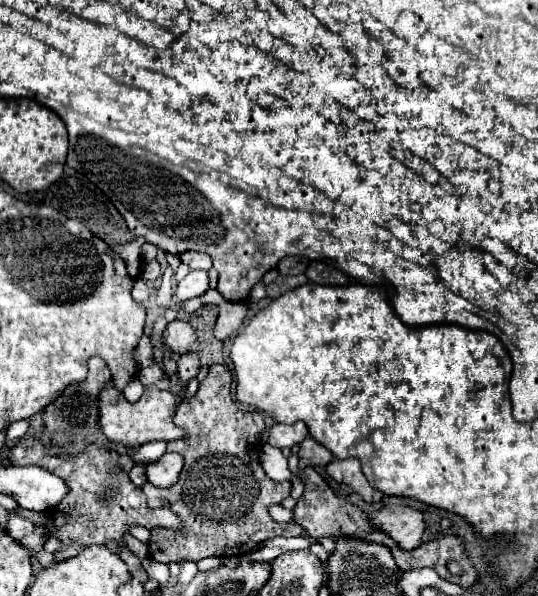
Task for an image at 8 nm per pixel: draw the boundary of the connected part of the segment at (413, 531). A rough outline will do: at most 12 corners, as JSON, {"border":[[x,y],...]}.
{"border":[[381,508],[369,522],[403,550],[421,544],[423,514],[415,508]]}

